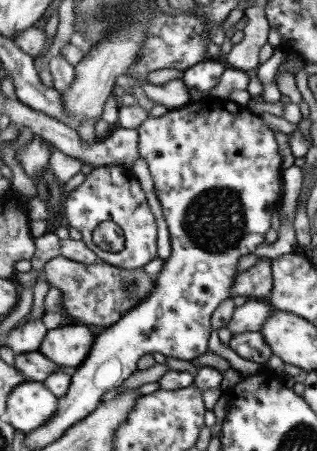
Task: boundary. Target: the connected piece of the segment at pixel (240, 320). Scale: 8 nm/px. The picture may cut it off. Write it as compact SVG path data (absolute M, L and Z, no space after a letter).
M252 298L234 308L233 314L226 324L231 336L249 331L259 331L265 318L276 308L266 299Z

